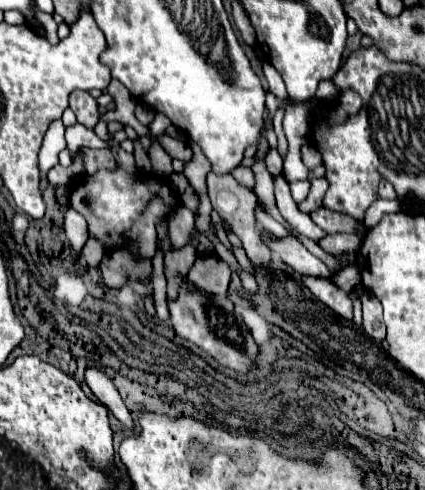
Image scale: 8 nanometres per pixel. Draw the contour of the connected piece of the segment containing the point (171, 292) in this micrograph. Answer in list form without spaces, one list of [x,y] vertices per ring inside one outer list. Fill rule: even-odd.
[[[194,240],[188,242],[184,248],[180,248],[178,252],[170,252],[164,258],[166,264],[166,280],[167,280],[167,301],[174,300],[178,296],[180,282],[180,274],[186,274],[188,268],[194,264],[196,260],[196,246]]]

